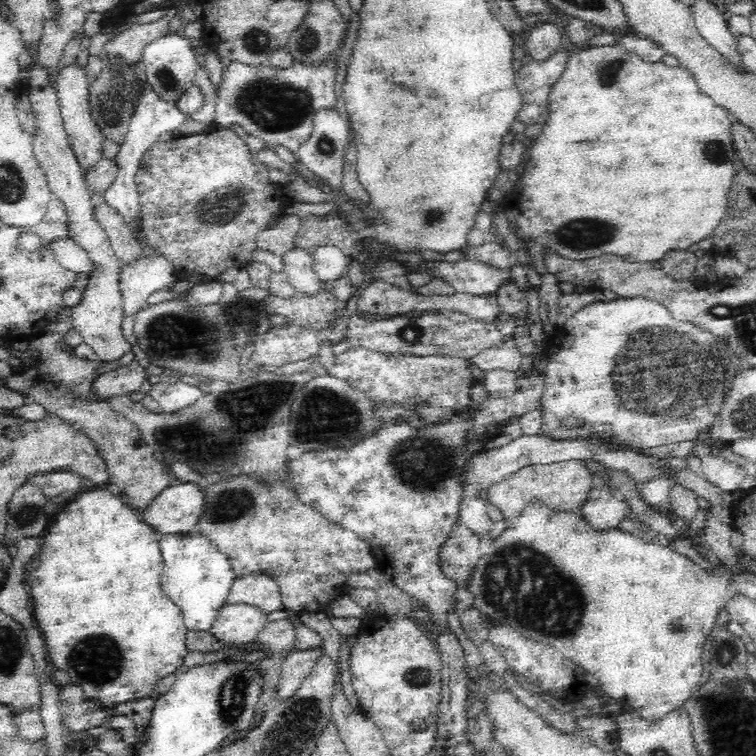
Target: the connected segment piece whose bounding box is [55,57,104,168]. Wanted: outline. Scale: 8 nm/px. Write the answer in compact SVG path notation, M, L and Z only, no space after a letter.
M75 57L70 64L62 66L56 72L55 88L57 89L57 96L59 98L61 116L64 122L63 126L68 133L68 140L76 153L76 157L82 163L82 168L101 159L102 142L104 140L103 134L98 131L98 128L94 125L94 121L92 121L90 106L88 105L88 94L91 84L92 80L88 70Z

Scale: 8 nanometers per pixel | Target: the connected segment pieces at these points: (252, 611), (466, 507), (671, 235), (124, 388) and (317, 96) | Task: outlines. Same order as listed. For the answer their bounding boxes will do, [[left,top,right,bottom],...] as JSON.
[[207,604,267,646],[459,496,493,537],[507,45,738,262],[94,361,147,399],[215,48,342,151]]

